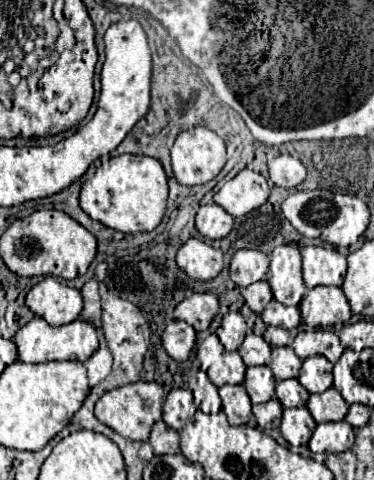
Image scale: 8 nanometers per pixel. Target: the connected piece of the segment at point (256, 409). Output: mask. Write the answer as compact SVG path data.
M272 398L264 404L256 404L252 406L252 412L254 412L254 418L258 422L260 428L264 430L276 430L280 428L280 420L282 420L282 404Z

